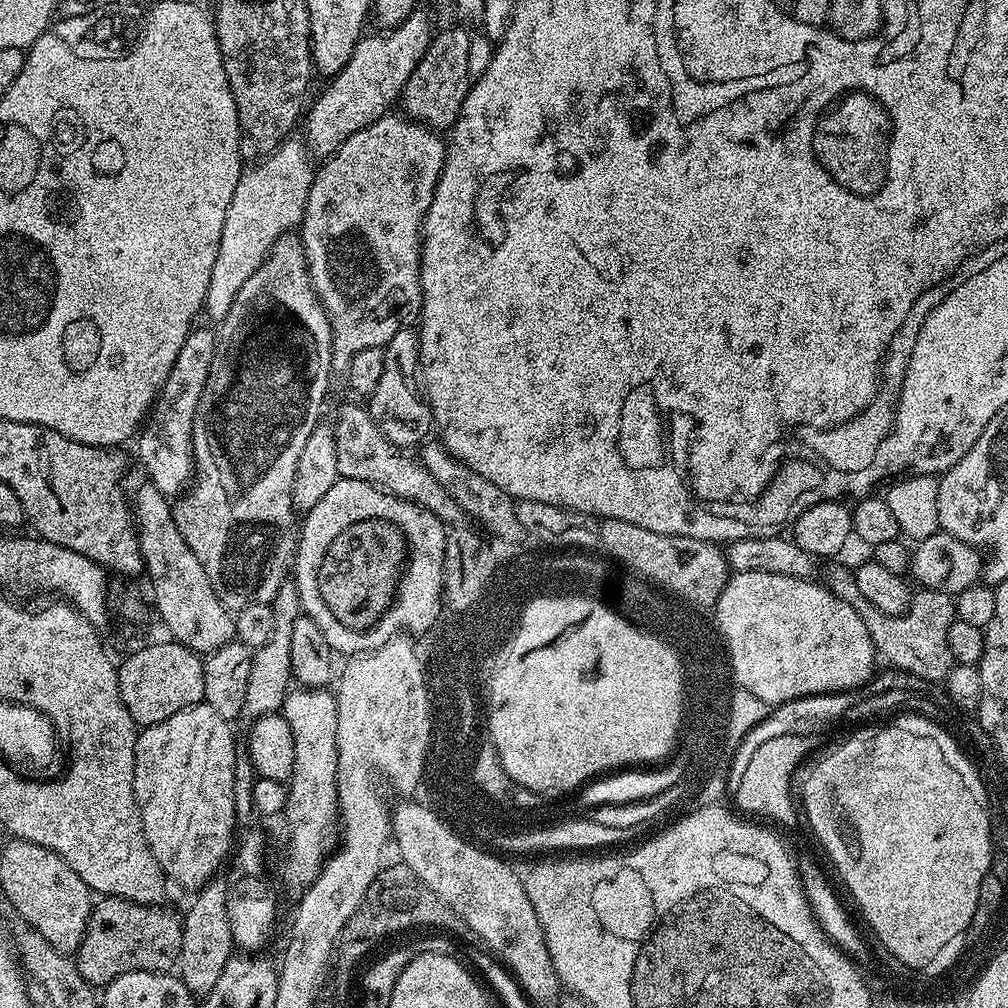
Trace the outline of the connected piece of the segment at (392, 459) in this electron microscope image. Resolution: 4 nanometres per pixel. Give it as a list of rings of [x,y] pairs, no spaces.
[[[363,403],[342,405],[336,412],[334,427],[338,446],[338,470],[343,479],[362,480],[384,489],[392,496],[413,500],[415,504],[421,504],[434,513],[445,525],[451,526],[460,520],[462,513],[458,502],[454,502],[454,498],[450,498],[450,494],[442,490],[438,478],[434,478],[430,470],[423,468],[415,455],[409,454],[384,437],[379,424],[372,419]]]

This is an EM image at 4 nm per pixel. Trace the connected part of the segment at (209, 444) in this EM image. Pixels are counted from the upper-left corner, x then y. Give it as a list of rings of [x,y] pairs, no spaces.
[[[299,235],[280,236],[268,251],[262,266],[258,266],[258,270],[254,270],[254,274],[246,278],[242,290],[238,290],[238,298],[234,298],[234,306],[230,306],[230,314],[226,314],[226,318],[219,325],[216,357],[210,368],[208,381],[192,427],[194,483],[190,490],[185,491],[174,504],[174,522],[178,530],[182,530],[182,538],[186,538],[186,546],[194,550],[194,558],[202,562],[202,570],[206,570],[206,578],[210,578],[214,586],[214,594],[218,594],[220,601],[230,610],[239,610],[251,604],[271,604],[274,594],[286,582],[287,576],[284,575],[287,572],[289,575],[293,567],[298,543],[298,516],[292,507],[294,474],[298,470],[298,457],[306,447],[306,438],[310,438],[314,426],[321,423],[320,411],[323,410],[324,399],[328,396],[328,376],[332,375],[332,327],[326,310],[312,285],[304,247]]]

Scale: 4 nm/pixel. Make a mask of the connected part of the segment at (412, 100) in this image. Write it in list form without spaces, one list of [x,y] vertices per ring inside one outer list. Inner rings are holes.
[[[467,27],[444,28],[435,33],[431,42],[428,44],[426,54],[416,64],[416,69],[410,74],[410,78],[400,94],[399,103],[404,104],[403,115],[417,121],[423,122],[433,130],[448,130],[455,124],[460,116],[460,107],[466,98],[470,87],[470,75],[468,71],[472,68],[472,40],[468,37]]]

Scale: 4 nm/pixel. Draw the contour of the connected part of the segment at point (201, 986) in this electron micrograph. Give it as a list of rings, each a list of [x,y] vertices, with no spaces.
[[[213,878],[195,893],[188,913],[183,913],[178,975],[193,994],[206,994],[218,982],[226,962],[234,955],[230,920],[226,918],[227,879]]]

